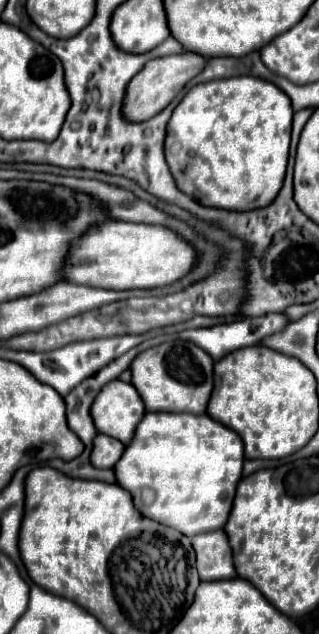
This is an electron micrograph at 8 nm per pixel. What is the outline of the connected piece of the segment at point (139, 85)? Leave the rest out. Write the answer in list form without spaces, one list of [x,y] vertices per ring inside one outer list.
[[[197,53],[169,55],[169,57],[161,57],[161,59],[153,59],[145,63],[145,67],[129,81],[125,89],[121,113],[125,115],[129,123],[141,123],[141,121],[155,117],[159,111],[163,111],[173,101],[173,97],[185,87],[185,83],[203,69],[203,65],[205,65],[205,59]]]

